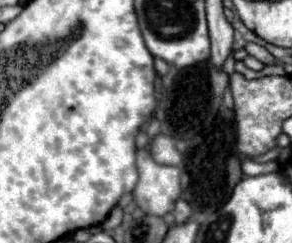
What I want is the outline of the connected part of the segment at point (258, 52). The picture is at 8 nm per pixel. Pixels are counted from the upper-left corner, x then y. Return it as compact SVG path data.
M249 42L247 46L245 46L245 50L249 52L249 56L253 56L253 58L257 58L257 60L261 60L263 64L273 64L273 56L263 48L263 46L259 46L259 44L253 44L253 42Z

